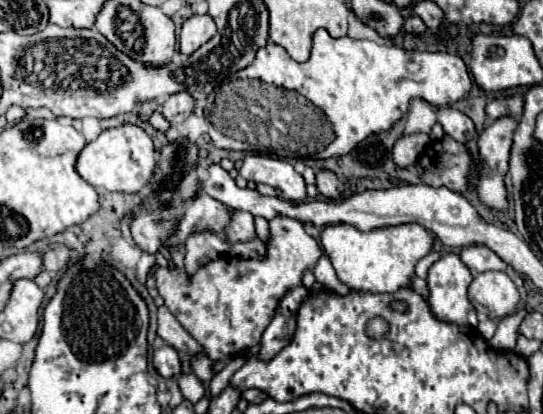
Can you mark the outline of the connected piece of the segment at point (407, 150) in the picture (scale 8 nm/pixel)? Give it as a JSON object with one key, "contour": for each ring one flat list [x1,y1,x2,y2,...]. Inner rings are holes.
{"contour":[[418,133,418,135,404,135,396,141,392,155,394,155,394,163,402,169,406,167,414,167,416,161,420,159,420,155,426,151,426,147,430,145,430,137,426,133]]}

